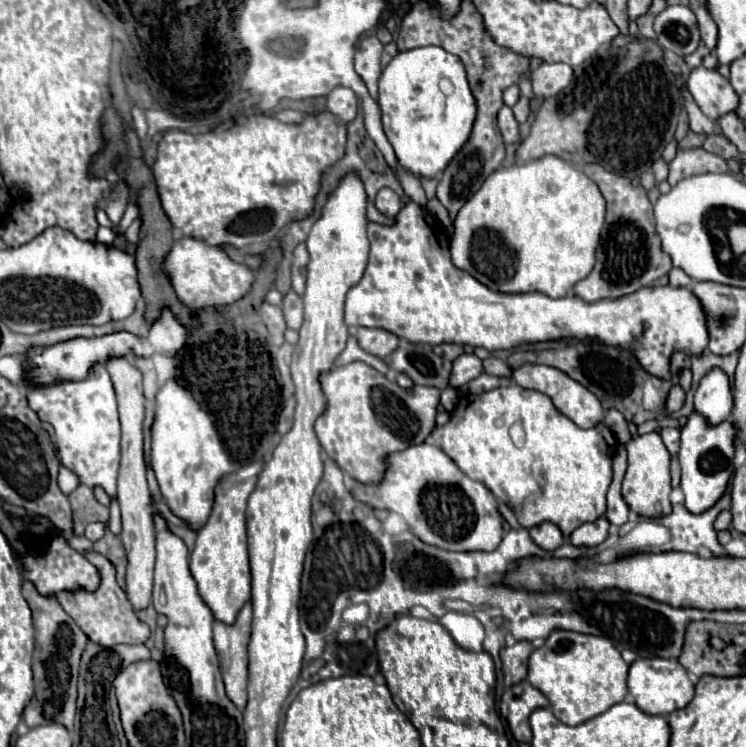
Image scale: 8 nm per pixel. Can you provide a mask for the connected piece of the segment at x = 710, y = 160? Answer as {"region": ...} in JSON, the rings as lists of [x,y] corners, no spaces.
{"region":[[[702,147],[678,149],[676,157],[670,161],[668,183],[676,185],[678,181],[698,173],[728,173],[728,163]]]}

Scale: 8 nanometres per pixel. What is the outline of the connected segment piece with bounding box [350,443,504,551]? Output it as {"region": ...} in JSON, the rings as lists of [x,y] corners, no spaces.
{"region":[[[420,443],[412,445],[404,451],[388,453],[386,457],[386,473],[382,477],[382,483],[378,485],[364,485],[356,483],[350,493],[354,499],[370,505],[372,509],[386,509],[402,515],[410,529],[428,545],[438,545],[446,551],[494,551],[502,541],[502,515],[498,511],[498,501],[486,489],[486,485],[472,481],[468,475],[464,475],[456,463],[436,445]]]}

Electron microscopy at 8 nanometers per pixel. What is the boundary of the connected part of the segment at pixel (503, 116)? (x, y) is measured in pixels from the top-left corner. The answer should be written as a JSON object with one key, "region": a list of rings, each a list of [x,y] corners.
{"region":[[[504,105],[500,111],[498,111],[498,127],[500,127],[500,133],[504,137],[504,143],[518,143],[520,141],[520,131],[518,131],[518,123],[514,119],[514,113],[508,105]]]}

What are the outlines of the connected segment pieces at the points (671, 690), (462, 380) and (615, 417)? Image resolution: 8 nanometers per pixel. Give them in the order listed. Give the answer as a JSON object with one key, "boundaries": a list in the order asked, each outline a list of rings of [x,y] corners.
{"boundaries":[[[[660,657],[638,659],[630,665],[628,691],[634,697],[634,703],[638,705],[638,709],[648,715],[670,715],[676,709],[684,709],[694,697],[694,685],[686,669],[682,669],[678,661],[660,659]]],[[[460,355],[454,365],[452,365],[452,373],[450,373],[450,387],[460,389],[462,385],[466,385],[468,381],[476,379],[482,373],[482,361],[476,355]]],[[[608,409],[604,423],[612,429],[612,433],[616,435],[616,439],[618,439],[620,443],[626,443],[626,441],[630,439],[630,433],[628,433],[628,427],[626,427],[626,419],[624,419],[624,415],[622,415],[620,411]]]]}

